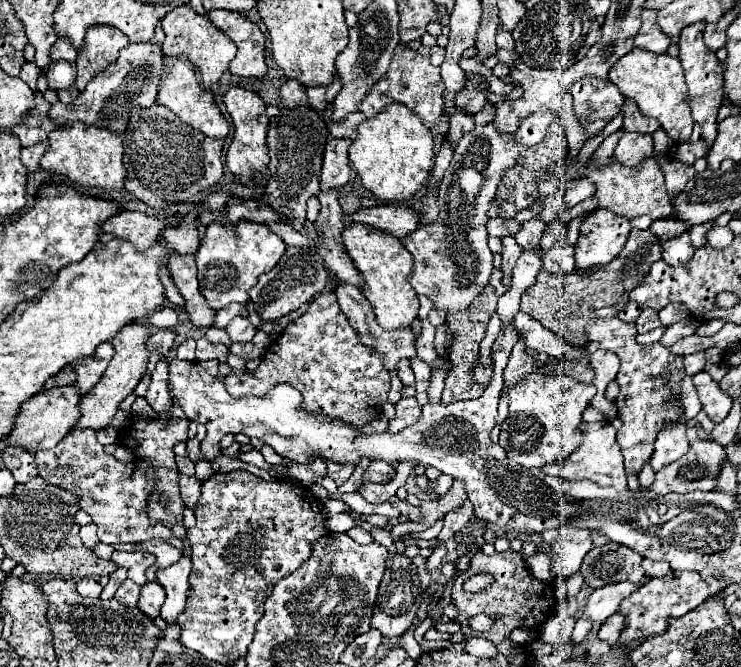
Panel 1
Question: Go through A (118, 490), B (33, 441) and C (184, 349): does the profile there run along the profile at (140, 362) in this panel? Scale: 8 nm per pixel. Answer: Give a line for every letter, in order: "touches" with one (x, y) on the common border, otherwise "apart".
A: touches (85, 428)
B: touches (79, 411)
C: apart

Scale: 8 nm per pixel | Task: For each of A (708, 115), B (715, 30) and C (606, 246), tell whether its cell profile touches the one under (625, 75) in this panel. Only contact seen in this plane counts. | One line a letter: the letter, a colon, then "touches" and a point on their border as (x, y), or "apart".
A: touches (687, 90)
B: apart
C: apart

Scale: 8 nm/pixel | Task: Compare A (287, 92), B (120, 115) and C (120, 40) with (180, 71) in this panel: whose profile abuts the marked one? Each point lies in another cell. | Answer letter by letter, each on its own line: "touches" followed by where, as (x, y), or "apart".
A: apart
B: touches (159, 79)
C: apart

